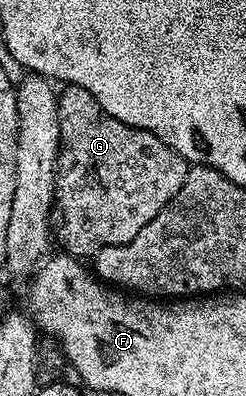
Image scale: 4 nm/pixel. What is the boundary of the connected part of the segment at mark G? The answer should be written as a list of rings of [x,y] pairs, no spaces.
[[[66,85],[58,93],[58,118],[60,119],[60,143],[58,167],[54,170],[54,211],[56,237],[62,240],[67,254],[79,259],[93,258],[104,247],[126,245],[174,198],[176,191],[184,187],[188,162],[168,143],[154,133],[120,123],[110,117],[96,99],[84,87]]]

